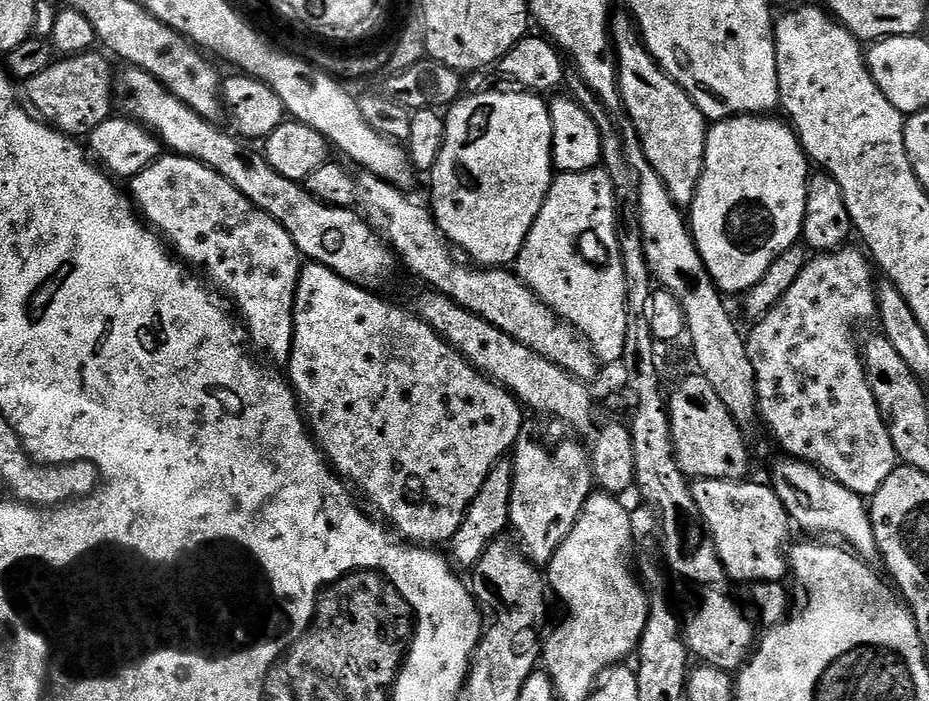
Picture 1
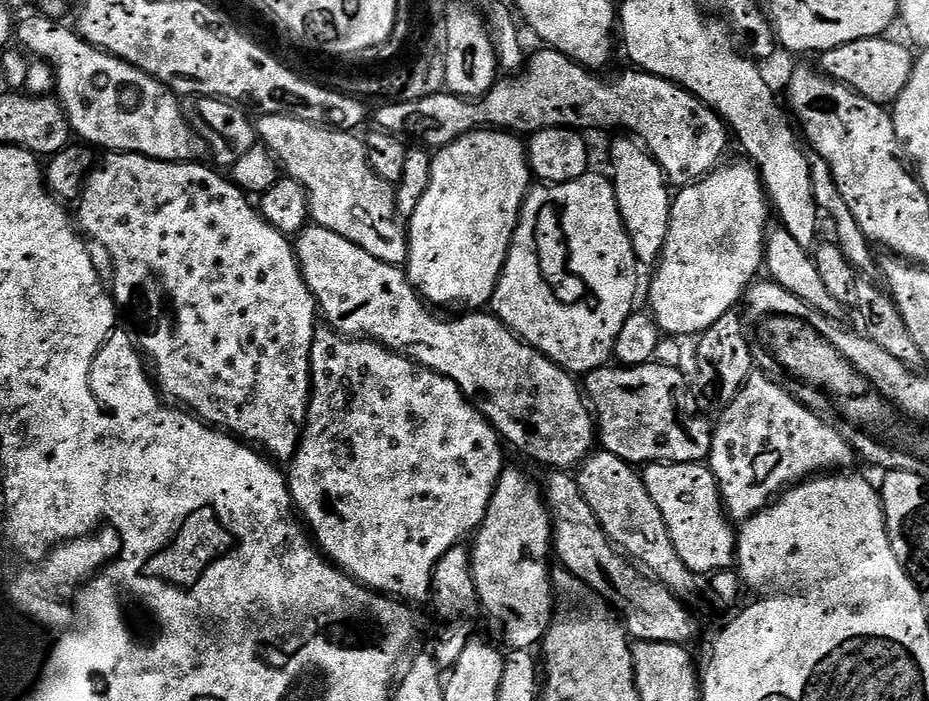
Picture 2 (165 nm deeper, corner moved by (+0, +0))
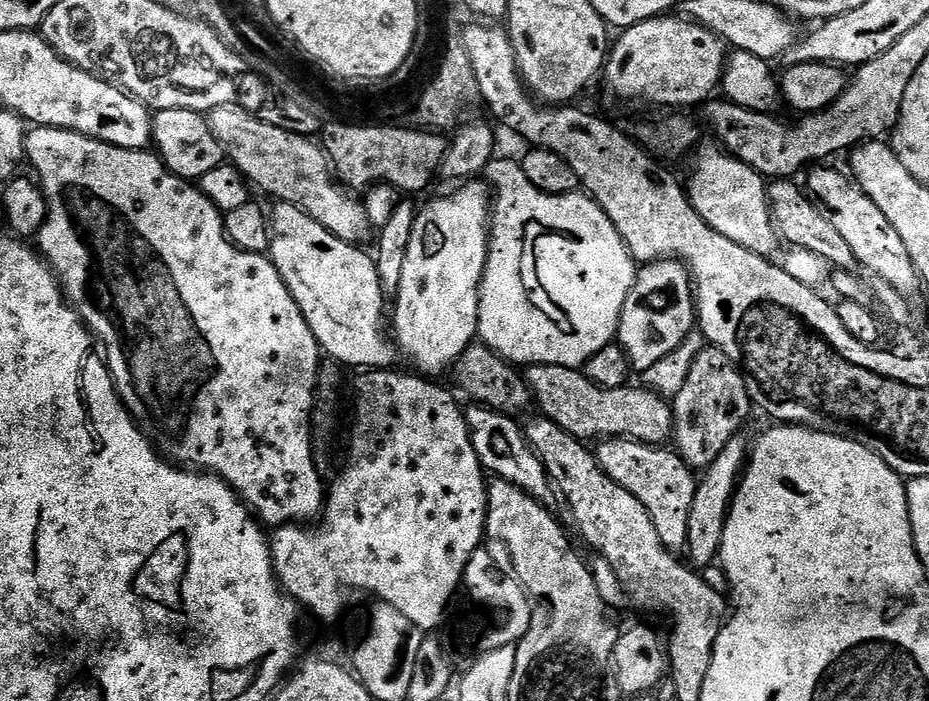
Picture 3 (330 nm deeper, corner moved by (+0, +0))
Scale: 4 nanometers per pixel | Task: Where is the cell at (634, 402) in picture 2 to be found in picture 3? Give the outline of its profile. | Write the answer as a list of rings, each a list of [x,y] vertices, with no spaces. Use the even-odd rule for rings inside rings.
[[[553,364],[531,365],[527,369],[526,379],[531,399],[540,407],[537,409],[579,440],[587,441],[588,436],[600,436],[599,438],[627,438],[640,440],[643,444],[664,446],[673,439],[673,405],[647,386],[603,388],[589,376],[585,376],[581,369]]]

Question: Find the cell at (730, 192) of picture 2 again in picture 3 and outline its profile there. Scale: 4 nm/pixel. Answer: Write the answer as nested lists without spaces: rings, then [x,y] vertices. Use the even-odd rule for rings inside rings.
[[[675,258],[654,260],[637,271],[636,281],[626,294],[626,306],[622,306],[618,343],[628,356],[629,365],[644,373],[666,354],[670,354],[687,336],[693,335],[698,324],[692,278],[687,268]]]

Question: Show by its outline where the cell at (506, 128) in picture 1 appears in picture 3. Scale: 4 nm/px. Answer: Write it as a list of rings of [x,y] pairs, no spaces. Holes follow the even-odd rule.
[[[473,178],[461,183],[449,196],[442,196],[438,200],[432,200],[423,209],[416,213],[414,230],[410,234],[410,246],[406,250],[406,262],[402,262],[402,278],[394,297],[396,303],[396,332],[394,328],[394,340],[399,351],[404,352],[416,363],[415,371],[420,374],[432,374],[428,372],[440,372],[443,368],[451,369],[460,356],[477,339],[480,327],[478,326],[478,314],[480,313],[480,283],[484,277],[484,267],[488,257],[488,237],[490,235],[490,188],[487,183]]]

